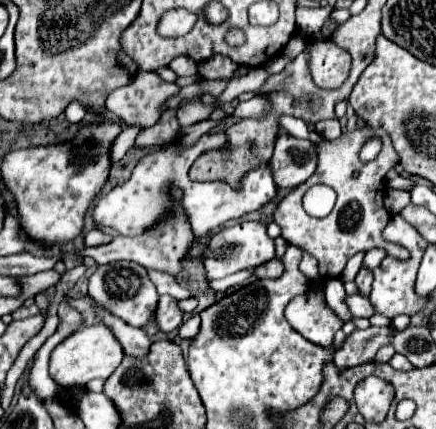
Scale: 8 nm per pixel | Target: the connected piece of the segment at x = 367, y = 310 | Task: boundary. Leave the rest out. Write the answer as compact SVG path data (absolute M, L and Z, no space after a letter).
M347 295L345 303L347 303L347 309L351 311L353 317L367 317L367 319L369 319L369 317L375 313L375 311L371 309L369 299L365 299L365 297L359 297L359 295Z

